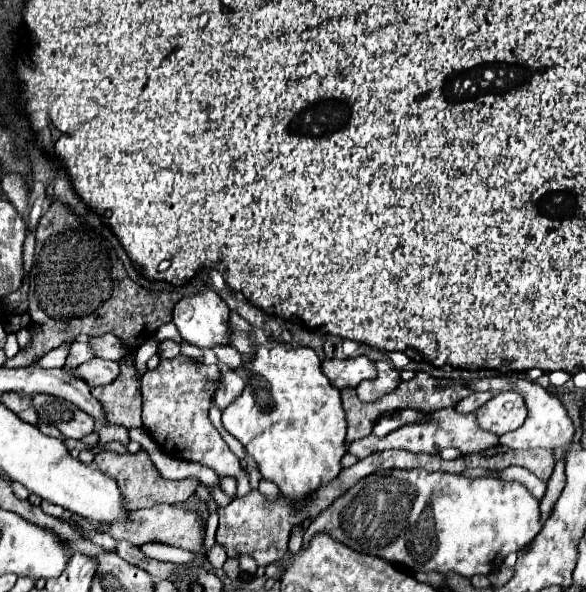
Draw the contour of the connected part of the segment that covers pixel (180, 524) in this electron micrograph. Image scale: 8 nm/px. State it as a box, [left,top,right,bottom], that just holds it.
[96,504,204,552]

